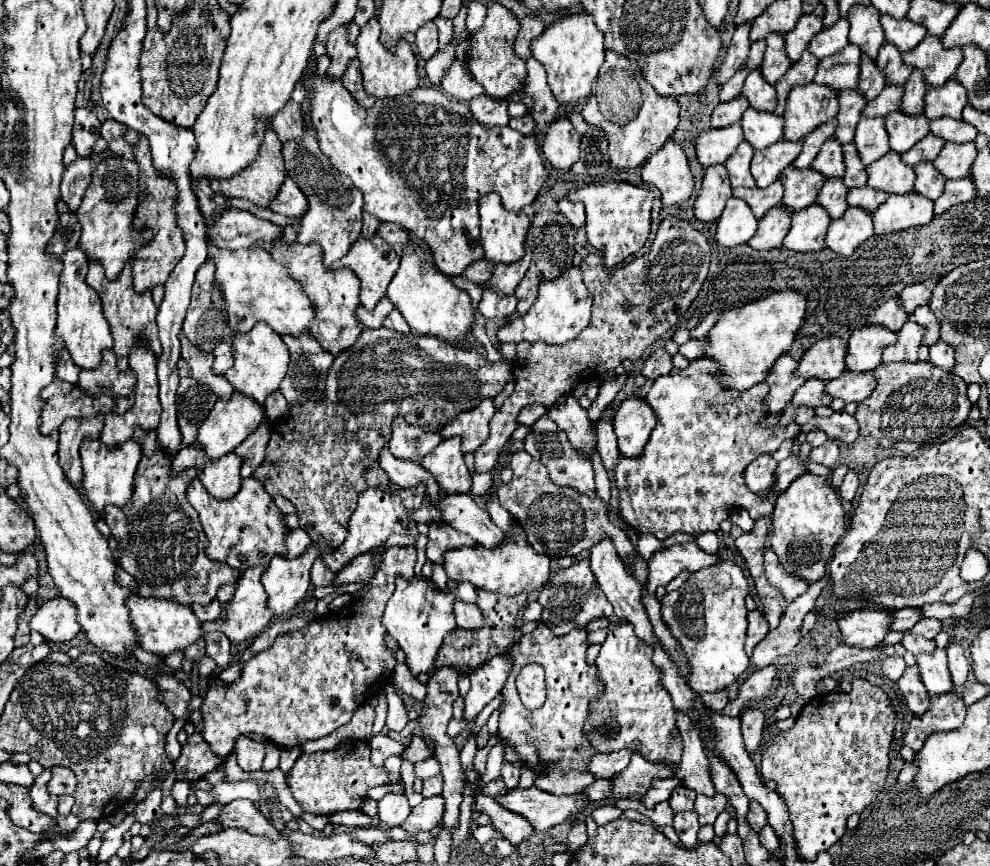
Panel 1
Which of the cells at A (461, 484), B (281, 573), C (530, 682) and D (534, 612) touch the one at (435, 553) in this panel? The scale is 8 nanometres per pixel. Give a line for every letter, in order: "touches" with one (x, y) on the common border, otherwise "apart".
A: apart
B: apart
C: apart
D: apart

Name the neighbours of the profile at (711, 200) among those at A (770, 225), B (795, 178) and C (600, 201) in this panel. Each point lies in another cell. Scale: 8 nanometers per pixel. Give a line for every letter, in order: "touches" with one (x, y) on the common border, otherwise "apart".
A: apart
B: apart
C: apart

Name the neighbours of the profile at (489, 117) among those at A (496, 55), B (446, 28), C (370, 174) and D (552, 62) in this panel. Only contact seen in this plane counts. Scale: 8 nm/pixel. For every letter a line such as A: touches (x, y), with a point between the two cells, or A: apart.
A: touches (494, 98)
B: apart
C: touches (482, 122)
D: apart

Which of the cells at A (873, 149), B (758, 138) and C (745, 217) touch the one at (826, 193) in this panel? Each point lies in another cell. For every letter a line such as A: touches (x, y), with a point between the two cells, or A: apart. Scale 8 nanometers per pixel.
A: apart
B: apart
C: apart

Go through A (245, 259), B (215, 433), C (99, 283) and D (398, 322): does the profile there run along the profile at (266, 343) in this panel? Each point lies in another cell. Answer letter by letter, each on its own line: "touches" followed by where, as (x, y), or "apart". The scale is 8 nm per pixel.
A: touches (266, 324)
B: touches (248, 397)
C: apart
D: apart

